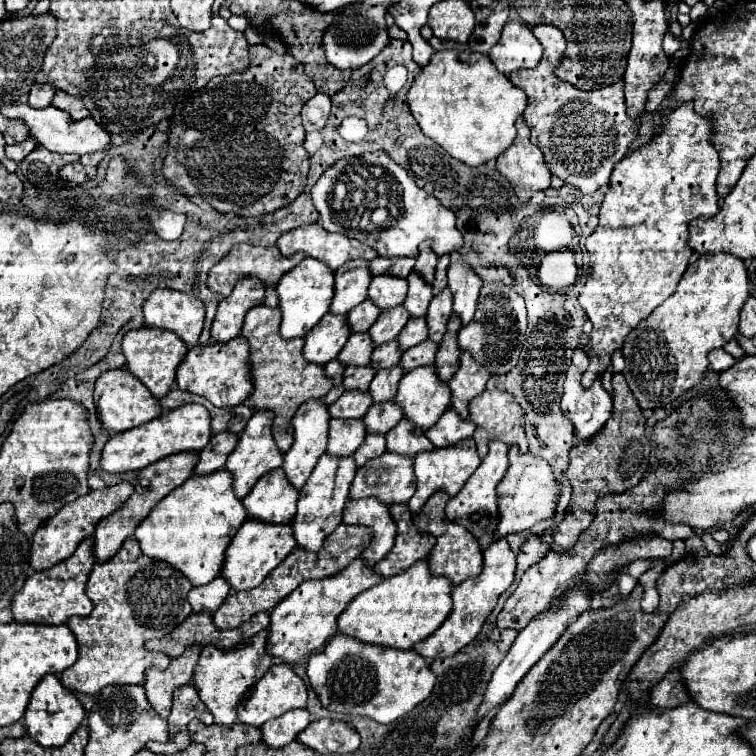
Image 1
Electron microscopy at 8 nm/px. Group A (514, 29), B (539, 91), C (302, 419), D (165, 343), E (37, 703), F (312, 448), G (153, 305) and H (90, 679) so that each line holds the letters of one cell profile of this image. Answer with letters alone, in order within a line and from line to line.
A
B
C F
D
E
G
H

